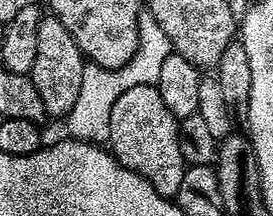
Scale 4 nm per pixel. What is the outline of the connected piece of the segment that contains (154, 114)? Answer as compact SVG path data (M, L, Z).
M141 84L128 89L111 108L108 149L119 164L147 179L164 198L176 199L186 167L183 152L179 152L178 121L171 108L163 104L156 85Z

